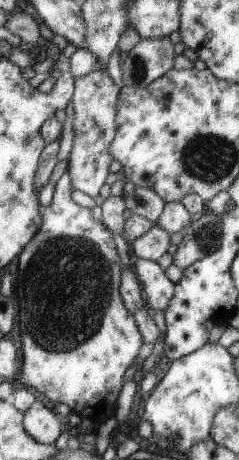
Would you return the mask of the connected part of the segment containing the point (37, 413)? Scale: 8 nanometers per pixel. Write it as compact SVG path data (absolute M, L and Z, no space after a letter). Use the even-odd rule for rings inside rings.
M42 401L36 402L23 413L23 427L37 443L56 444L62 442L61 417L54 409L48 409Z

